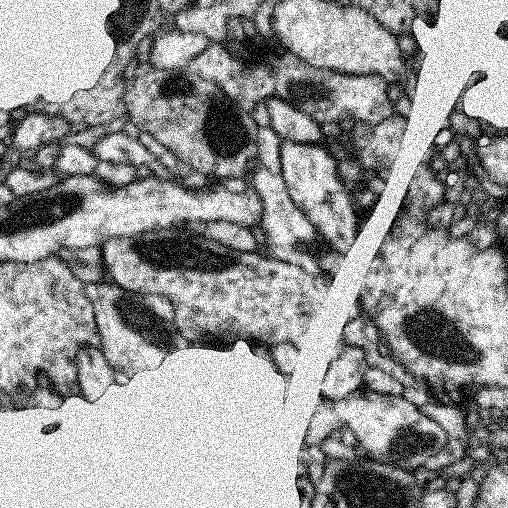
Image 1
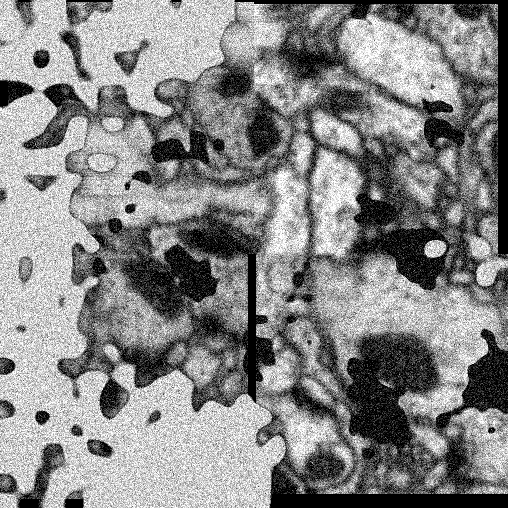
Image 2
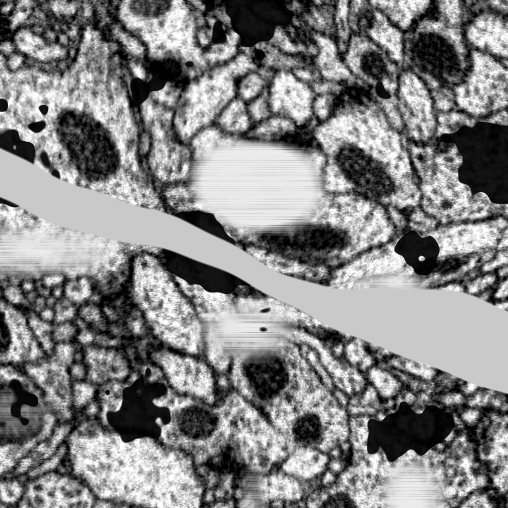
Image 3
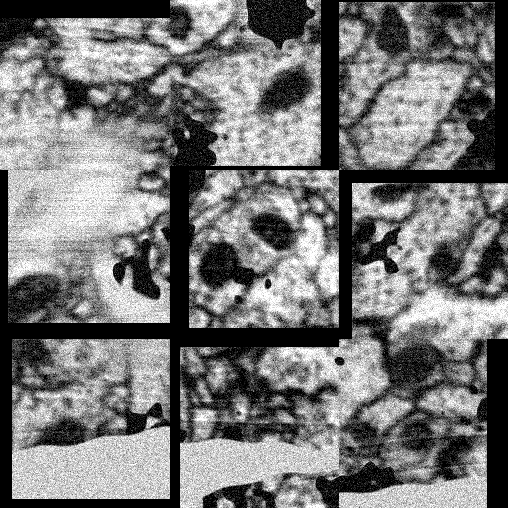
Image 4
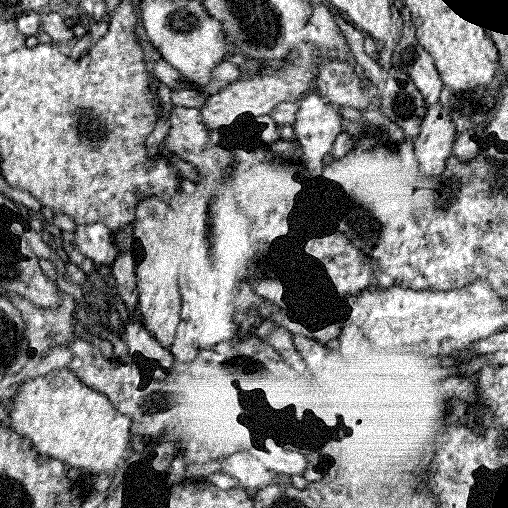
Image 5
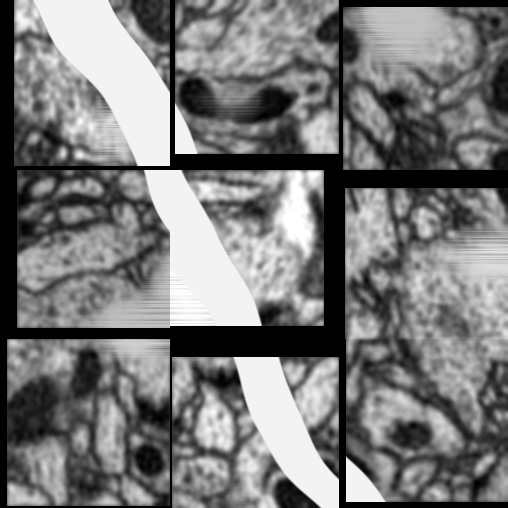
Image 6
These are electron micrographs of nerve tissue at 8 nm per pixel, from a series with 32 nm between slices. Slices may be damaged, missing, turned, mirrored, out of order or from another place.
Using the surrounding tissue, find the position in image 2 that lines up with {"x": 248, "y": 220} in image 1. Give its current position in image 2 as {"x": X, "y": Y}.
{"x": 256, "y": 221}

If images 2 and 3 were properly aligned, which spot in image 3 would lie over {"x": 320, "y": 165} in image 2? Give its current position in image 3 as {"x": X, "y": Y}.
{"x": 198, "y": 338}

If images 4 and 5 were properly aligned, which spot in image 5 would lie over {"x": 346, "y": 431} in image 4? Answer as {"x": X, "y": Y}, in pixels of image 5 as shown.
{"x": 413, "y": 40}

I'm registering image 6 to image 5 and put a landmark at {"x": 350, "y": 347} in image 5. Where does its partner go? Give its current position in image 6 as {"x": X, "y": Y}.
{"x": 127, "y": 210}

